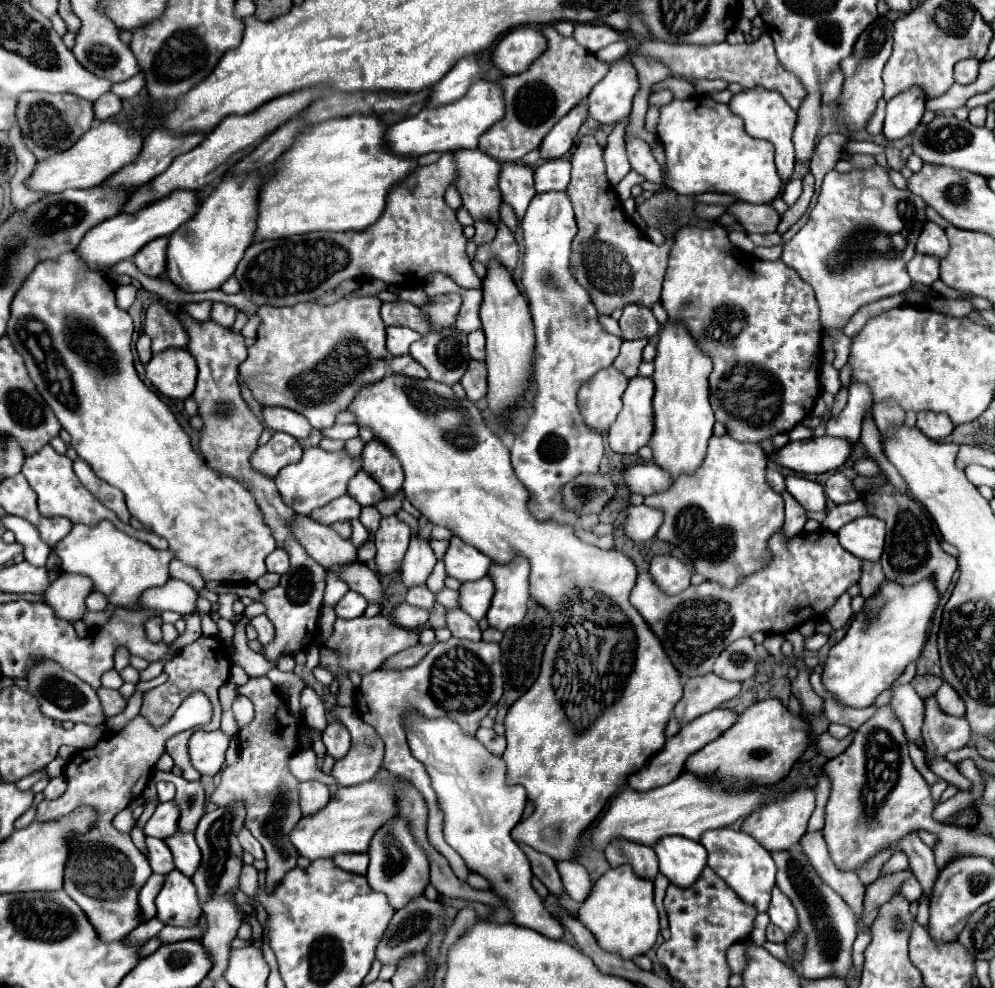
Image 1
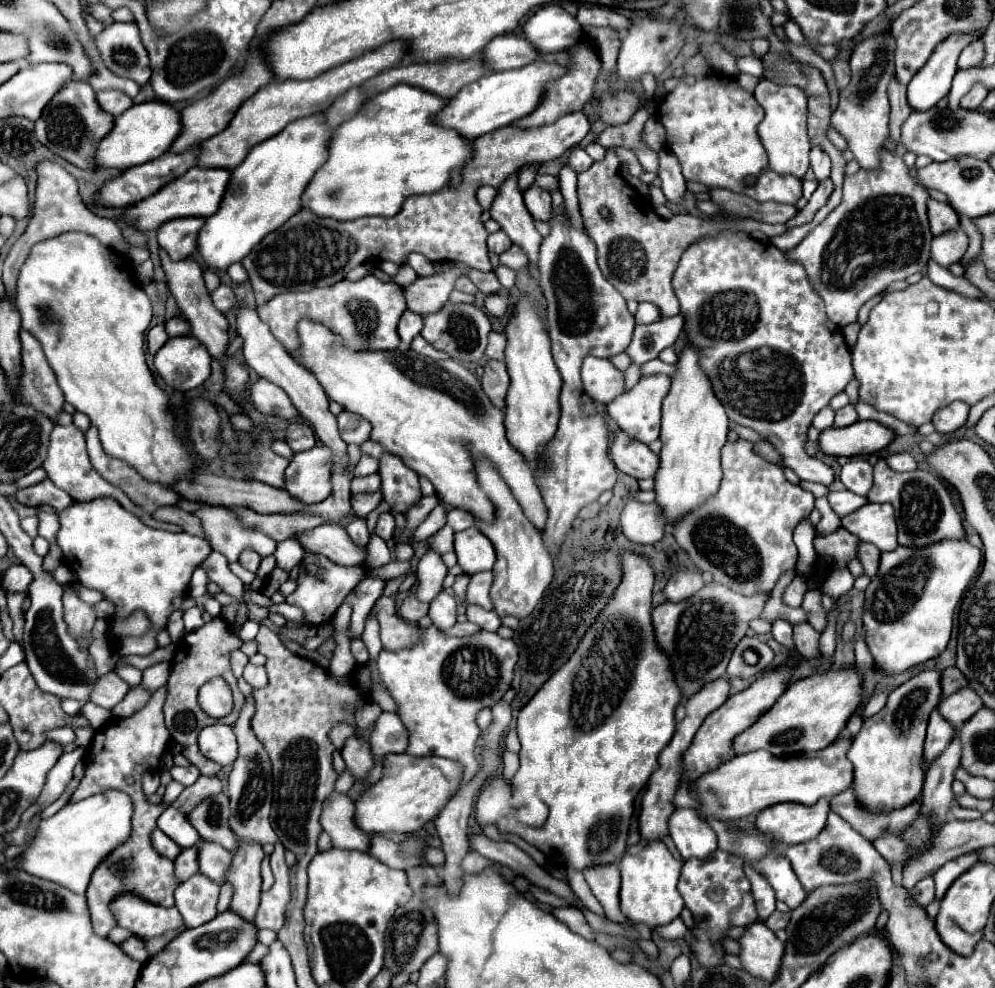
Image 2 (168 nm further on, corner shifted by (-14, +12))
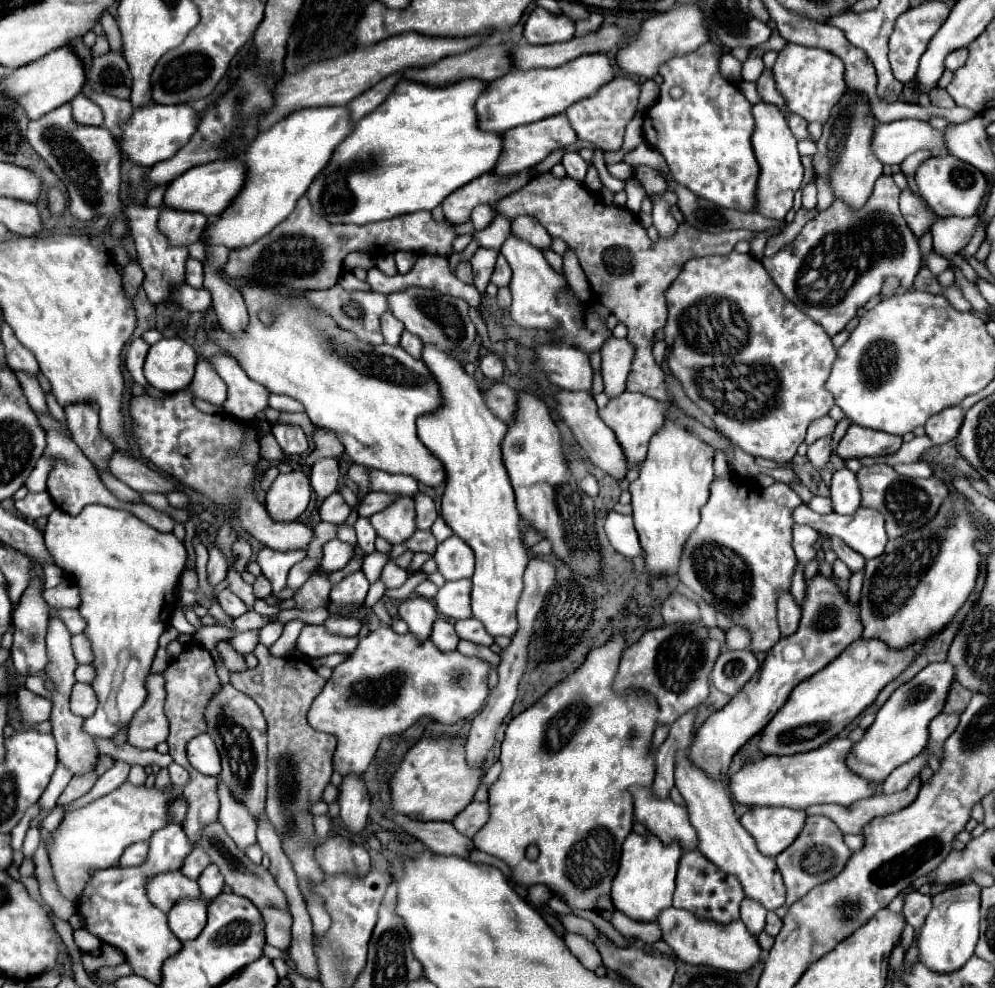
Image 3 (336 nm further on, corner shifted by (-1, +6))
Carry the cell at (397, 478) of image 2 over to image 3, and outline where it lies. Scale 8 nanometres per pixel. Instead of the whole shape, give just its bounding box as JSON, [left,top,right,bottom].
[369,497,415,545]

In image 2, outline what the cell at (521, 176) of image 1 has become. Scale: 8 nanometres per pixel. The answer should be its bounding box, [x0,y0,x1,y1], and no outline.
[524,183,552,221]

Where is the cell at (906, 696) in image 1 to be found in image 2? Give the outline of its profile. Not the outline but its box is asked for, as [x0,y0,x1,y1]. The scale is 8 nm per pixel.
[924,707,954,769]

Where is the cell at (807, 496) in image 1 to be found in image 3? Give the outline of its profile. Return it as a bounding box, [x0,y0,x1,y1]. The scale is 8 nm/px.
[665,251,835,465]

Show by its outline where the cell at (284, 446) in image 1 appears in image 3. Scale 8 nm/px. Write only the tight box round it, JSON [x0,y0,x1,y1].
[271,423,309,455]

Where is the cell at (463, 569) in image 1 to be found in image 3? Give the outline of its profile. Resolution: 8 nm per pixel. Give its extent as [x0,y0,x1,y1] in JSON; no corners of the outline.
[433,535,475,581]

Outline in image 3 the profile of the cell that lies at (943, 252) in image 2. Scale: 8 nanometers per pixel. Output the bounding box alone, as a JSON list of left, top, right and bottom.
[933,217,979,255]

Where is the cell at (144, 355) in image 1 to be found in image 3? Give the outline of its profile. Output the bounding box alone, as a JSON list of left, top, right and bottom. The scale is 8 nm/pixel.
[125,339,149,385]

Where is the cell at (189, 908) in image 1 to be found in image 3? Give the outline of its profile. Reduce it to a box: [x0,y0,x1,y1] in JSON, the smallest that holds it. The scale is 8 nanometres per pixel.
[169,901,207,943]

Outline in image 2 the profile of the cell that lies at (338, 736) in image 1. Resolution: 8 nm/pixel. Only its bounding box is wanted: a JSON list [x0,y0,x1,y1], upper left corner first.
[342,735,374,781]

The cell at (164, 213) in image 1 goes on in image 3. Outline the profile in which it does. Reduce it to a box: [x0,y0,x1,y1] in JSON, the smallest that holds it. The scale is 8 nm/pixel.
[165,159,247,217]

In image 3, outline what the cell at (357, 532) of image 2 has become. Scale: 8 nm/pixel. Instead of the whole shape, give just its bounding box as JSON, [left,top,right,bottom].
[321,539,353,573]

